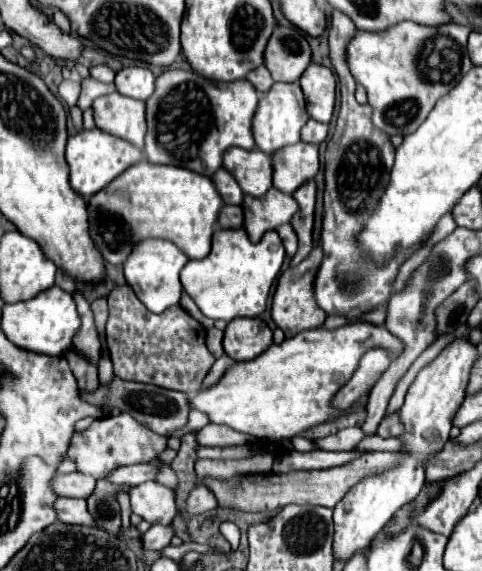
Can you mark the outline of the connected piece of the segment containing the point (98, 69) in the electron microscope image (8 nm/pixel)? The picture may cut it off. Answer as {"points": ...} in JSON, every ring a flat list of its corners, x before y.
{"points":[[92,66,90,68,90,76,96,78,98,82,104,82,104,84,112,84,114,82,114,72,108,66]]}

